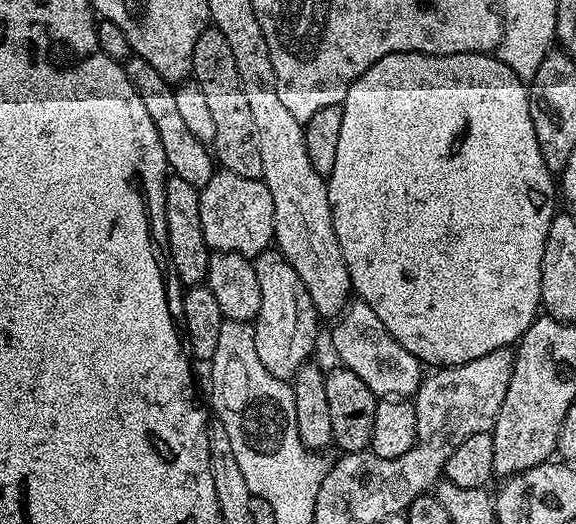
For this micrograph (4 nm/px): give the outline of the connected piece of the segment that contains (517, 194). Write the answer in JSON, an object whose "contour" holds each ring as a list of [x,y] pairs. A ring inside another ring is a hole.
{"contour":[[[418,50],[387,54],[387,58],[379,58],[379,62],[368,68],[347,90],[347,98],[341,105],[343,127],[339,133],[339,150],[335,153],[335,170],[331,170],[327,178],[329,205],[335,238],[339,238],[339,250],[343,250],[352,291],[379,314],[379,322],[383,322],[395,342],[411,350],[422,365],[456,366],[516,345],[537,319],[541,303],[543,246],[559,208],[559,188],[554,173],[547,170],[543,154],[539,152],[526,81],[520,80],[511,66],[504,64],[496,54],[476,50],[429,54],[433,56],[426,60],[423,53]]]}

